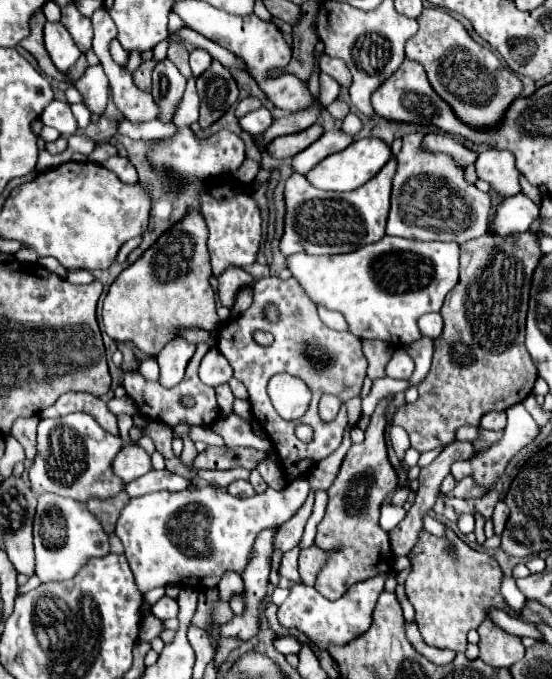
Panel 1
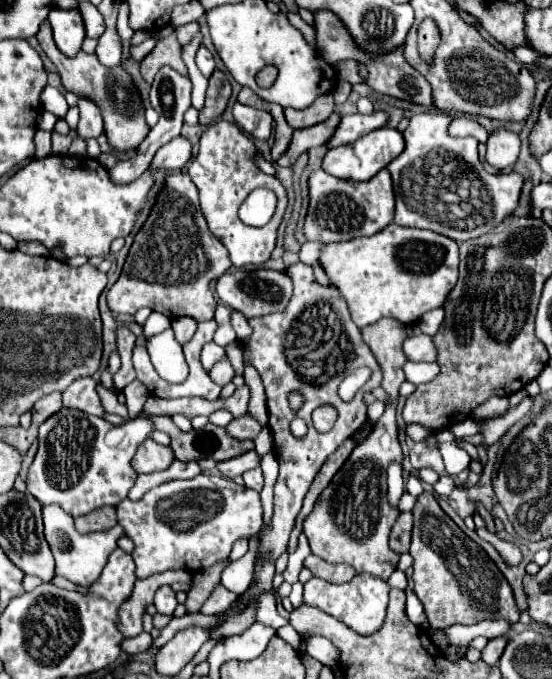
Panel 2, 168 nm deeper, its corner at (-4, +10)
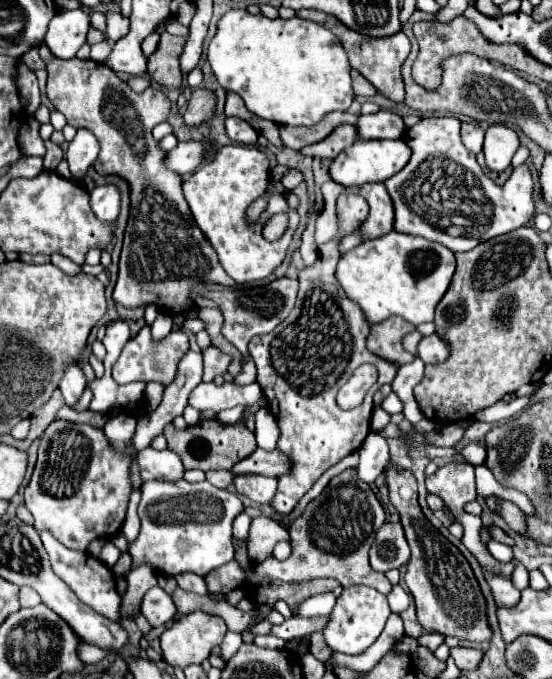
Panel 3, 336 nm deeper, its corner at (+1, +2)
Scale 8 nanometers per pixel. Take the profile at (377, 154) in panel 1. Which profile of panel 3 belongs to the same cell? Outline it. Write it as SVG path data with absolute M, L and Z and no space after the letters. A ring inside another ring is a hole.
M355 141L355 145L343 149L329 167L329 175L335 183L341 183L345 187L351 185L365 185L365 183L375 183L375 181L385 181L397 171L401 171L411 157L411 149L401 141Z

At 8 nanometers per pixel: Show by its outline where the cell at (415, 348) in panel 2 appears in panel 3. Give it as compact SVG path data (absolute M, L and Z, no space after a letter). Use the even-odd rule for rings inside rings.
M429 335L429 337L423 337L419 341L419 347L417 347L417 357L423 359L423 363L441 363L445 361L449 355L449 347L445 341L441 341L437 335Z

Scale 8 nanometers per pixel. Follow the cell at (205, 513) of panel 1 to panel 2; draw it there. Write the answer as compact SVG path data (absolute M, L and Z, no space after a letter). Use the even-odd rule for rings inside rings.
M206 473L186 481L162 483L150 489L140 501L122 501L116 511L118 523L124 525L126 535L136 545L132 559L138 579L168 569L184 569L190 573L208 569L230 555L234 541L240 537L248 539L262 527L262 505L256 491L222 475Z

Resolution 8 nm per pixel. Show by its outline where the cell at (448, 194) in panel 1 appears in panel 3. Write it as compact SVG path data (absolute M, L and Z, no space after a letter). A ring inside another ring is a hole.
M423 117L419 123L407 129L403 135L403 141L411 147L411 159L399 173L395 173L385 181L385 187L395 207L395 223L393 223L395 231L419 235L429 241L441 243L453 253L471 251L473 247L477 247L487 239L519 229L529 219L533 219L533 213L535 213L535 203L531 197L533 179L529 173L529 167L527 165L517 167L503 185L493 183L481 171L479 163L475 161L475 155L463 147L459 137L459 125L461 121L457 117Z

